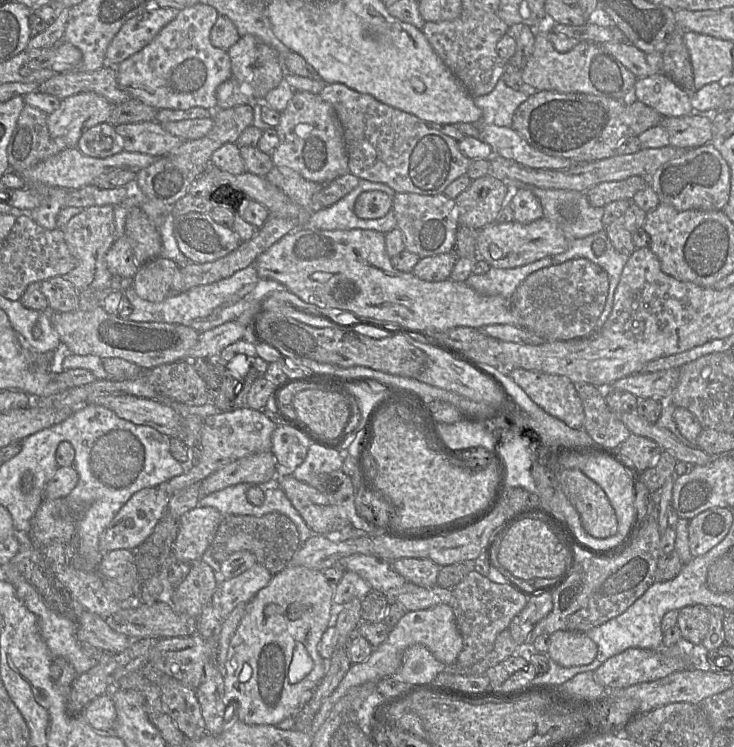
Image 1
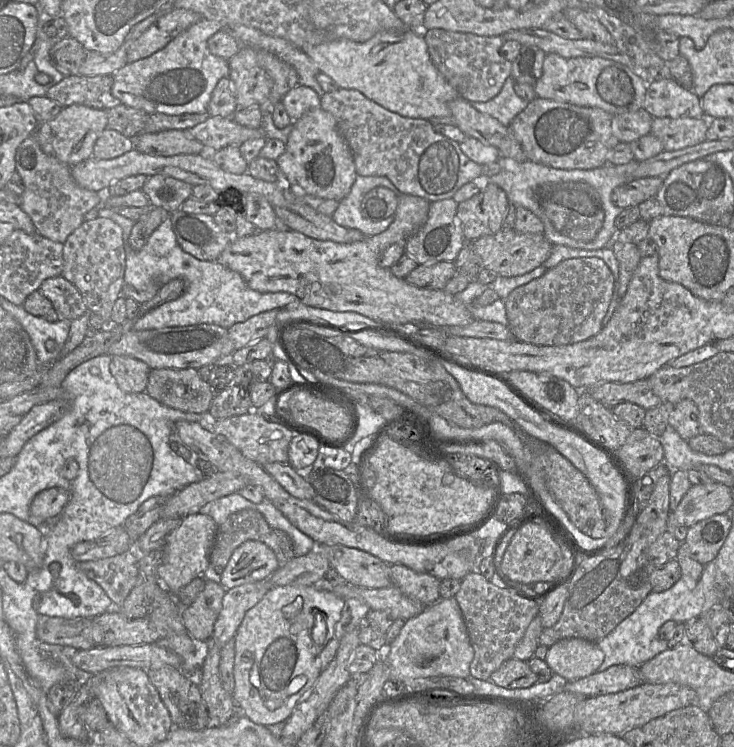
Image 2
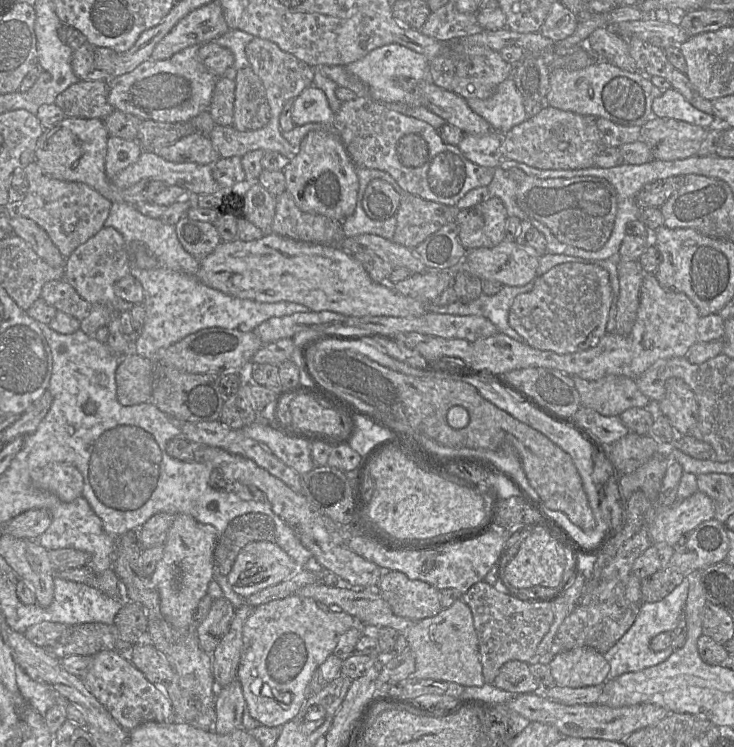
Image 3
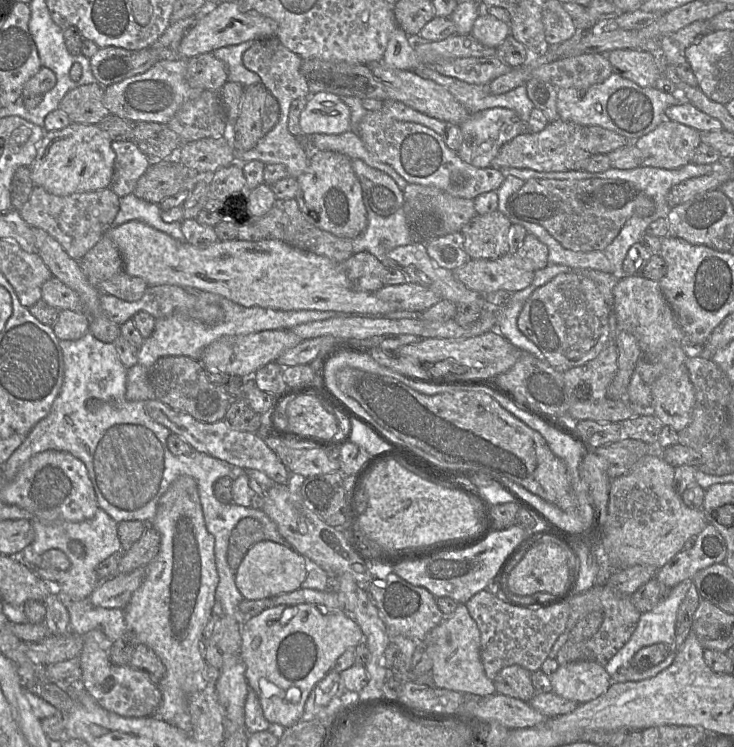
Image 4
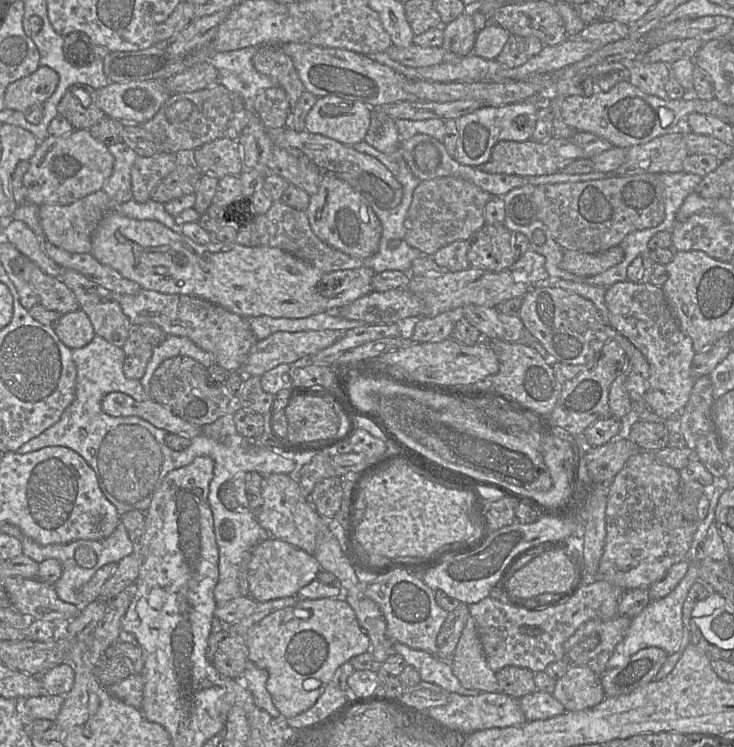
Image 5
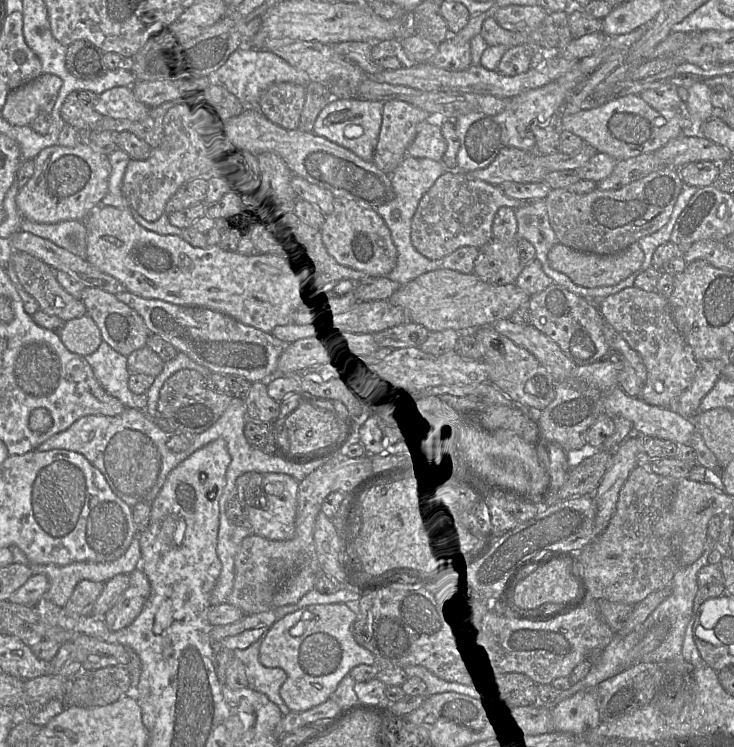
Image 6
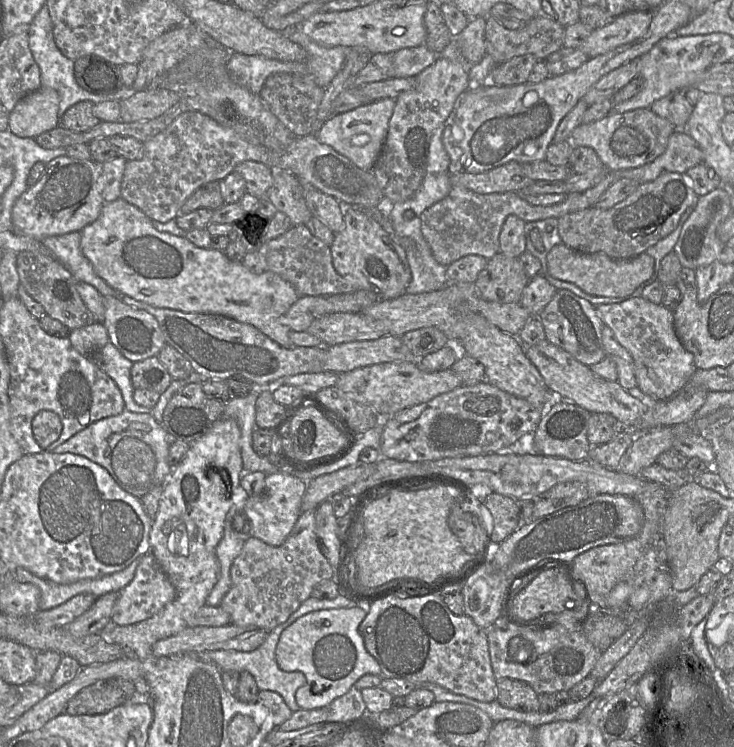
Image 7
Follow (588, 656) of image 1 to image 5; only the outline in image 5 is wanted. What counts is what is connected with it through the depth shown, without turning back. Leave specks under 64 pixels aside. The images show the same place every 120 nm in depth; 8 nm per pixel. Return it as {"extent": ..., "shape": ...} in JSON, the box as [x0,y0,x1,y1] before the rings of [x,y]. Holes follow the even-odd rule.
{"extent":[552,665,606,712],"shape":[[[570,665],[566,674],[556,681],[552,695],[565,707],[567,712],[592,708],[606,698],[600,676],[588,667],[577,665]]]}

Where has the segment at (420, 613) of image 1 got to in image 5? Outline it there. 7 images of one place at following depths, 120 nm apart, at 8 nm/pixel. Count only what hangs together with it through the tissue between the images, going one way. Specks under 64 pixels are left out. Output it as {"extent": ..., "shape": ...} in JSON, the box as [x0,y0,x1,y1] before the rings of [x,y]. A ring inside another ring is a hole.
{"extent":[450,618,500,692],"shape":[[[473,618],[467,620],[450,658],[454,675],[464,688],[481,692],[500,692],[496,674],[490,669]]]}

